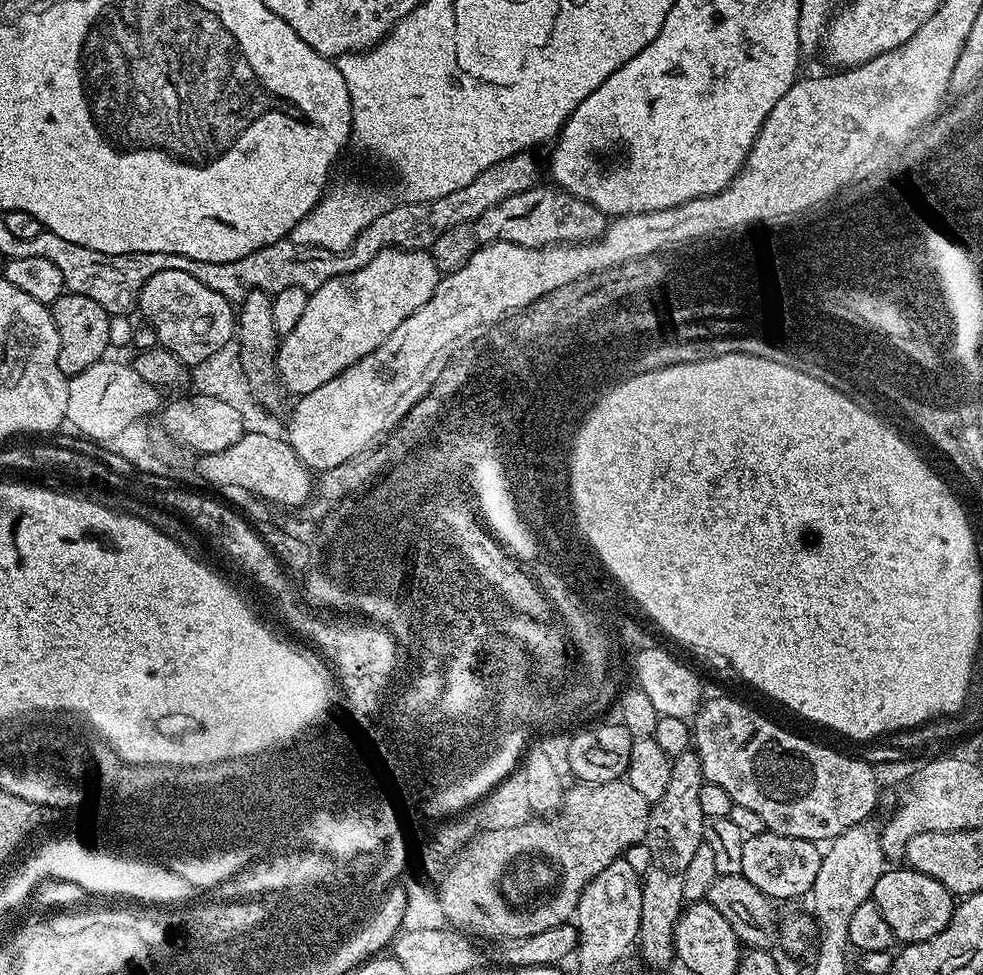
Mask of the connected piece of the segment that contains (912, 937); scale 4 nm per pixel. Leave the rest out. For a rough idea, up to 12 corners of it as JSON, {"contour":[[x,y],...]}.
{"contour":[[892,866],[872,901],[901,945],[934,938],[954,893],[930,874]]}

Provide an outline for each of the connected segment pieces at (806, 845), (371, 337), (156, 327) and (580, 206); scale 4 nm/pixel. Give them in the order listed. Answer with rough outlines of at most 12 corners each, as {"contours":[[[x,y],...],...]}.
{"contours":[[[761,830],[740,875],[773,902],[811,893],[817,841]],[[384,248],[309,295],[276,349],[293,397],[378,350],[442,273]],[[182,270],[142,286],[138,312],[185,366],[233,343],[233,301]],[[531,188],[490,206],[481,245],[586,244],[610,223],[563,188]]]}

